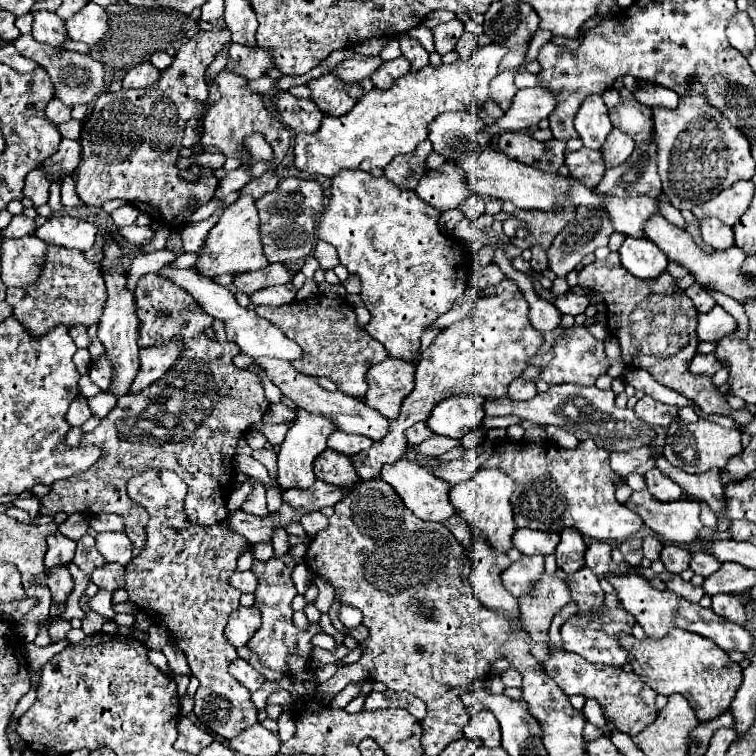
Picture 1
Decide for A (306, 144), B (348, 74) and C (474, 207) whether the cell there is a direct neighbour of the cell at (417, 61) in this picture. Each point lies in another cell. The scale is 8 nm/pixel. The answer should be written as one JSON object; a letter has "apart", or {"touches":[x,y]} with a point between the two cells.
{"A":{"touches":[421,67]},"B":"apart","C":"apart"}

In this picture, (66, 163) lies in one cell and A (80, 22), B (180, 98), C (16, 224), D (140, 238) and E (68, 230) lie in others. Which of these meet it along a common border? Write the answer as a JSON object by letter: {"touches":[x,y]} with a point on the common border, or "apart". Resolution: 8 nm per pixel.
{"A":"apart","B":{"touches":[81,157]},"C":"apart","D":"apart","E":"apart"}

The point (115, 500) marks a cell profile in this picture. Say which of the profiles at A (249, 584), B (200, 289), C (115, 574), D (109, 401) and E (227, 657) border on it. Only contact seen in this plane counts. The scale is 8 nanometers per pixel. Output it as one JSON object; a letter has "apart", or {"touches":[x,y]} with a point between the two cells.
{"A":"apart","B":{"touches":[187,292]},"C":"apart","D":{"touches":[111,409]},"E":{"touches":[146,508]}}

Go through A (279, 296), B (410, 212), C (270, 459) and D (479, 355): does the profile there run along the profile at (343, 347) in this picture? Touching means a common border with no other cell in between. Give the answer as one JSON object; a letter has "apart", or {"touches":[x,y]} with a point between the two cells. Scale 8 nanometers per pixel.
{"A":{"touches":[276,306]},"B":{"touches":[377,340]},"C":"apart","D":"apart"}

